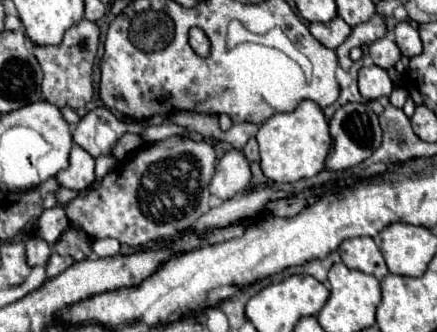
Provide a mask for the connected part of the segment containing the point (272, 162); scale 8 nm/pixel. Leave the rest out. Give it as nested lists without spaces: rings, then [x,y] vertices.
[[[303,100],[293,112],[275,114],[267,122],[263,122],[257,132],[257,142],[261,156],[259,164],[263,174],[271,182],[279,182],[279,184],[297,182],[299,178],[311,178],[319,174],[325,166],[325,158],[331,148],[327,120],[321,108],[311,100]]]

